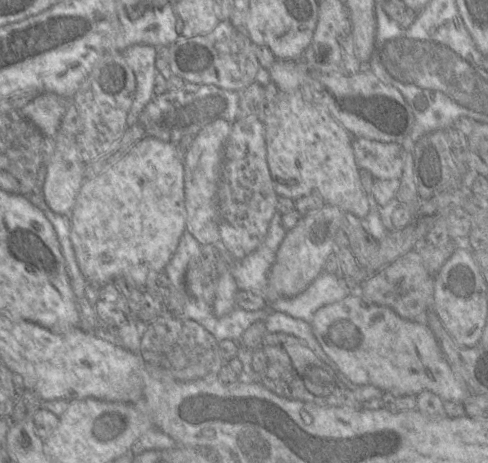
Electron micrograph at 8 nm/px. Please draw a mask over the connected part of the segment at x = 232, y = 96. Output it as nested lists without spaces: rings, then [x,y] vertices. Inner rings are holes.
[[[186,82],[180,90],[166,91],[154,96],[143,109],[138,123],[143,125],[147,136],[178,144],[185,135],[196,136],[205,126],[217,119],[233,124],[238,119],[239,101],[240,92],[215,85]]]

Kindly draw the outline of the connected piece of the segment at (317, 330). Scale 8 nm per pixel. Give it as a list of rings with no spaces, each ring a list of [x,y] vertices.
[[[351,294],[317,310],[311,327],[325,353],[354,384],[372,385],[401,396],[431,391],[443,401],[456,403],[471,395],[454,374],[429,326],[403,319],[387,306]]]

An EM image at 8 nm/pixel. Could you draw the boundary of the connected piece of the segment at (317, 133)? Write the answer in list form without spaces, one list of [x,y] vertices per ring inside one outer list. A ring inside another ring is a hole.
[[[279,91],[274,112],[262,121],[268,168],[277,195],[295,200],[317,194],[325,204],[352,213],[359,220],[369,213],[367,194],[355,162],[353,137],[329,111],[304,100],[300,92]]]

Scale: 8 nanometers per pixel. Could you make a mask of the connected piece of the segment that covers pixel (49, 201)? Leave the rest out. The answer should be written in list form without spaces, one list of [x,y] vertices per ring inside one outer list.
[[[61,130],[56,134],[54,140],[55,150],[46,165],[47,173],[43,185],[43,194],[46,204],[54,213],[70,215],[80,188],[86,180],[84,175],[85,164],[79,156],[74,140],[70,140]]]

